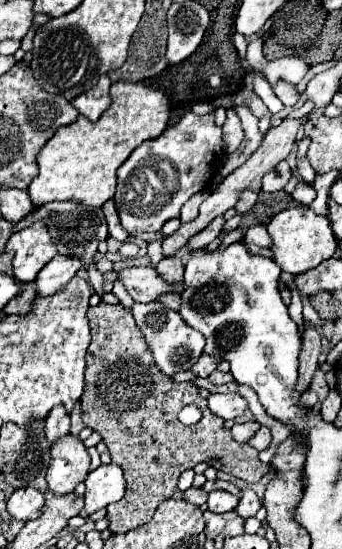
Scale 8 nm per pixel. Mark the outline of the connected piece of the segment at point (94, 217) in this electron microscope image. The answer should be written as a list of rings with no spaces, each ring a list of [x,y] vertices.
[[[47,203],[35,209],[33,213],[29,213],[27,217],[23,217],[17,223],[17,229],[29,227],[35,221],[43,221],[47,225],[47,229],[51,231],[51,239],[57,245],[59,255],[79,257],[79,261],[83,261],[83,267],[87,269],[91,267],[91,261],[93,261],[93,255],[97,253],[99,243],[107,239],[107,221],[99,207],[87,207],[81,203]]]

